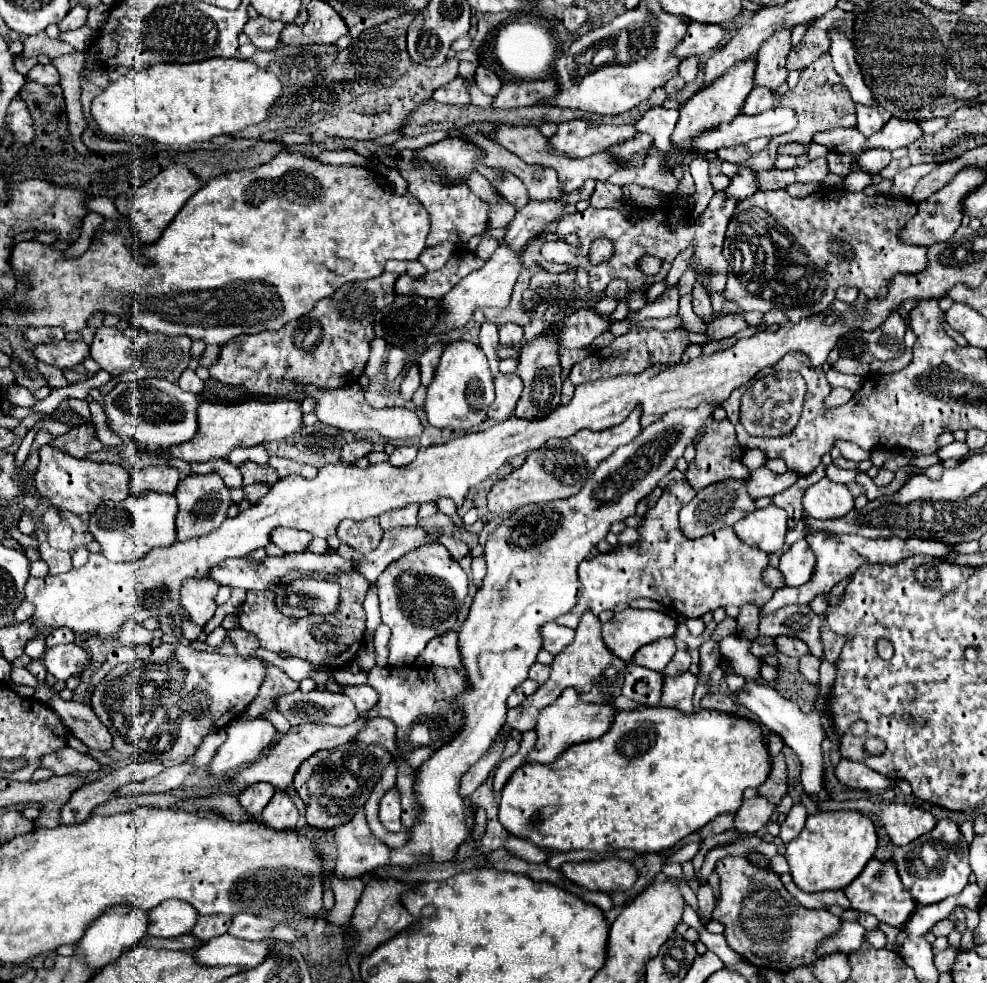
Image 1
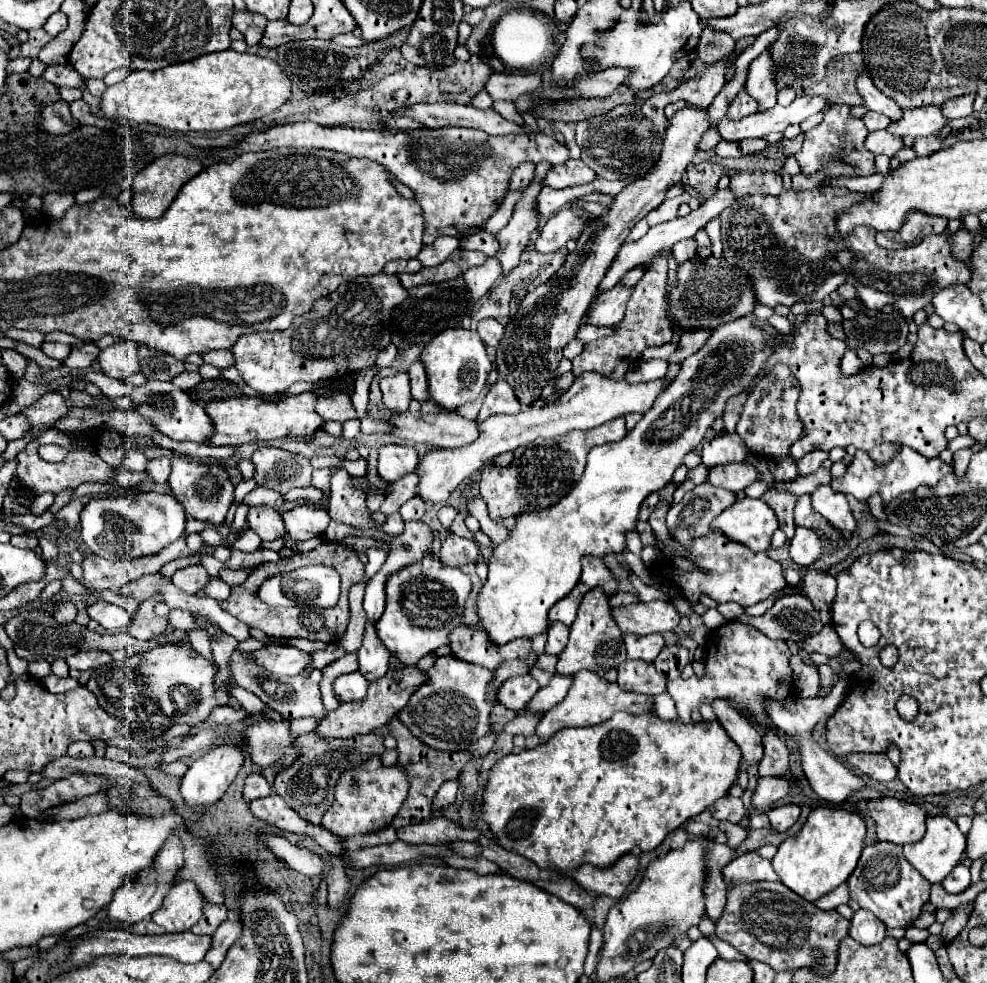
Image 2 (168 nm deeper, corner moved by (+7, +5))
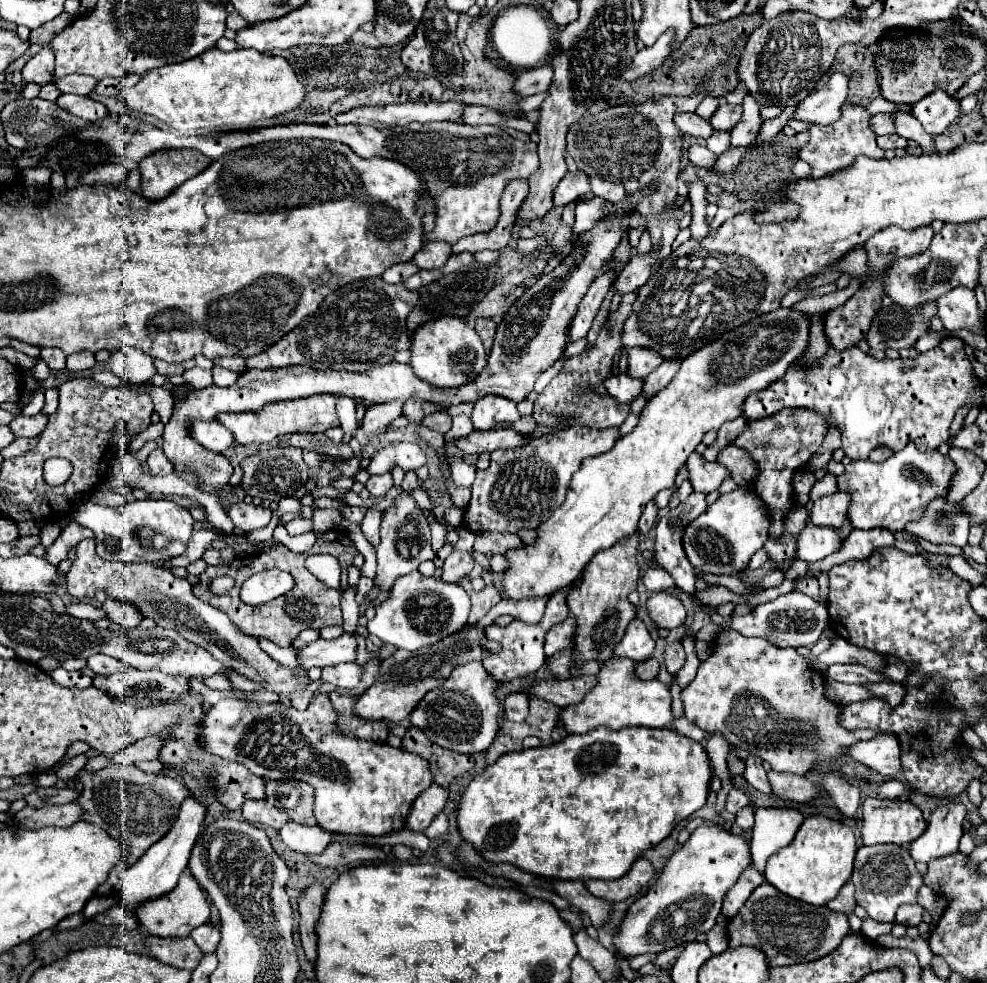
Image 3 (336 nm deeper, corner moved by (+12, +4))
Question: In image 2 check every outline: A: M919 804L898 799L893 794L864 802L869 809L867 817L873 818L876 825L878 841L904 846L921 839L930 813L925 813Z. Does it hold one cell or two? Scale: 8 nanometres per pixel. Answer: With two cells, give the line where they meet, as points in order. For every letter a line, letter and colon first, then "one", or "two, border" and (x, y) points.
A: one

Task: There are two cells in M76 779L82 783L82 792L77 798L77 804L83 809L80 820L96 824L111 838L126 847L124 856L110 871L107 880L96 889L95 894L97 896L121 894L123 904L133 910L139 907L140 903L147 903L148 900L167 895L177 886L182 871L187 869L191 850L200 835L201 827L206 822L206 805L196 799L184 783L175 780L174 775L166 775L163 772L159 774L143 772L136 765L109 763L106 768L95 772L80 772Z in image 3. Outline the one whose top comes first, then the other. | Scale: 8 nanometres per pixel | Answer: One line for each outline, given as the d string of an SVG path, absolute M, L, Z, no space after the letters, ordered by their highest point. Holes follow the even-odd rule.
M109 763L106 768L95 772L80 772L76 779L82 783L82 792L77 798L77 804L83 809L80 820L96 824L126 847L120 862L95 892L97 896L119 896L121 873L138 861L152 844L164 839L178 817L181 804L193 797L193 792L184 783L175 780L174 775L143 772L136 765Z
M194 796L184 800L181 804L180 812L176 821L173 821L169 832L164 839L158 840L152 847L144 852L143 856L131 866L128 866L120 875L121 895L123 904L129 909L136 909L140 903L147 903L148 900L159 899L162 895L167 895L177 886L180 874L187 869L190 853L194 847L201 827L207 814L206 805Z

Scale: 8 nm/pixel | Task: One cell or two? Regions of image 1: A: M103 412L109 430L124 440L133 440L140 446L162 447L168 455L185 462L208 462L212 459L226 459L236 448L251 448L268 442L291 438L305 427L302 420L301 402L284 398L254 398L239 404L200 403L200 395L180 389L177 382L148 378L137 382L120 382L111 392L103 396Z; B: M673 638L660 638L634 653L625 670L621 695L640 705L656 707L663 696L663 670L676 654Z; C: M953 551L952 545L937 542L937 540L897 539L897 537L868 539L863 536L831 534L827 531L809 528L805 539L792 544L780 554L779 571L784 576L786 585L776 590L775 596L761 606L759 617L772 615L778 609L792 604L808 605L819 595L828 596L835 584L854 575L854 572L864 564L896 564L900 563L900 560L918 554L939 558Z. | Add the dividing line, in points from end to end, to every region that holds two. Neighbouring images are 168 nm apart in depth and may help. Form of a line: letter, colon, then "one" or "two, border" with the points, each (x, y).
A: two, border (200, 403), (196, 409), (196, 434), (187, 442), (164, 449)
B: two, border (630, 661), (646, 667), (662, 673)
C: two, border (805, 538), (815, 554), (815, 565), (812, 575), (807, 582), (800, 585), (785, 586)

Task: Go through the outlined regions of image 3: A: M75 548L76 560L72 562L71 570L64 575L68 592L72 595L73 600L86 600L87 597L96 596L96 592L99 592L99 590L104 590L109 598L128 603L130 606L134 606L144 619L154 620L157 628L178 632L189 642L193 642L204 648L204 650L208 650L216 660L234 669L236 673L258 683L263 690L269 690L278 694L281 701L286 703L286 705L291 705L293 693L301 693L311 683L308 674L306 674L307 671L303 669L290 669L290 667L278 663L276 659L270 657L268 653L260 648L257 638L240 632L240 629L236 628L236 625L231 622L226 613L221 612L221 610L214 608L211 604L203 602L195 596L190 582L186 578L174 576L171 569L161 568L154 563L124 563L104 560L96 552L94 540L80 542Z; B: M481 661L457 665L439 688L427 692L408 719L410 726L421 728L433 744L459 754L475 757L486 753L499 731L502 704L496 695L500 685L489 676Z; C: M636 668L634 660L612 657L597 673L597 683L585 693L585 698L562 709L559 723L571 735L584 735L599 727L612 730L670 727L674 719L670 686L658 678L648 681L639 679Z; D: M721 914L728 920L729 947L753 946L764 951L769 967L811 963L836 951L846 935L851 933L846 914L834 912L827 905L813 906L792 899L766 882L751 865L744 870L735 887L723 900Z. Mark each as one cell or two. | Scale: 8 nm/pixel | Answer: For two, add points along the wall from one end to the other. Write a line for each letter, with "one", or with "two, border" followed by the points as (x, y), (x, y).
A: one
B: one
C: one
D: two, border (765, 882), (763, 881), (750, 894), (737, 911), (737, 914), (728, 919)

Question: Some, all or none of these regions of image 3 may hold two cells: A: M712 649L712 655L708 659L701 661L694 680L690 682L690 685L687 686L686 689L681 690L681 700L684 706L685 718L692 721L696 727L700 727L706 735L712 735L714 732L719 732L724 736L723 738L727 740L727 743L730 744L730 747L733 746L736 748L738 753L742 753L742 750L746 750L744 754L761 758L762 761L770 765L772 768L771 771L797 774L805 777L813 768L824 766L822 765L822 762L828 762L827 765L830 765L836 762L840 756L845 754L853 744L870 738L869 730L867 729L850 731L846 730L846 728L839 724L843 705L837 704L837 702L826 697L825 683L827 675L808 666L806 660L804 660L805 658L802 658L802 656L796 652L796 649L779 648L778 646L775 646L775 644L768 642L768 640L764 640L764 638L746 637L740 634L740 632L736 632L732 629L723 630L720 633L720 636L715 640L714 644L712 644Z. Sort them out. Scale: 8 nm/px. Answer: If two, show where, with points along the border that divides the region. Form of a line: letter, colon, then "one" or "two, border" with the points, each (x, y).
A: one

